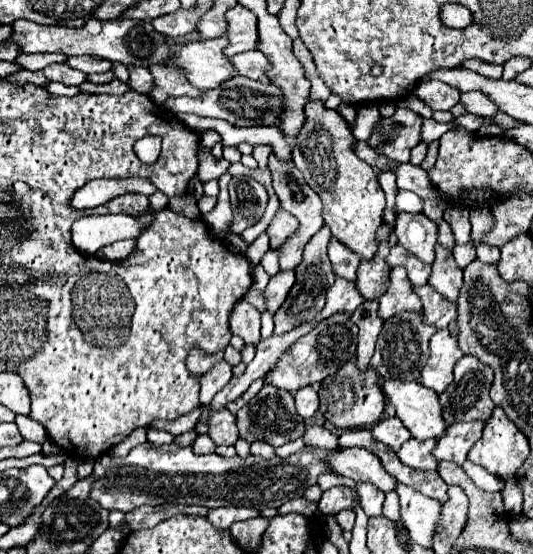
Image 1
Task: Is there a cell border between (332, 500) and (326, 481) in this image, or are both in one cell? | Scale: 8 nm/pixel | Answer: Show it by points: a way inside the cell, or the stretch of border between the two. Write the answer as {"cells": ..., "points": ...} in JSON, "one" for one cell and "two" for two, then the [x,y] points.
{"cells":"two","points":[[323,491],[328,491],[333,487],[341,486],[347,486],[351,489],[357,490]]}

